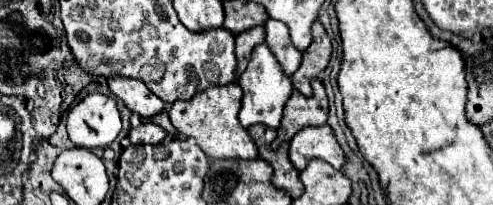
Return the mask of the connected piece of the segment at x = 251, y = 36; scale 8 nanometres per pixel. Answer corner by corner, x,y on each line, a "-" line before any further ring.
262,25
236,35
236,59
238,59
236,77
240,77
244,73
244,69
248,65
248,59
250,59
250,51
262,41
264,41
264,27

